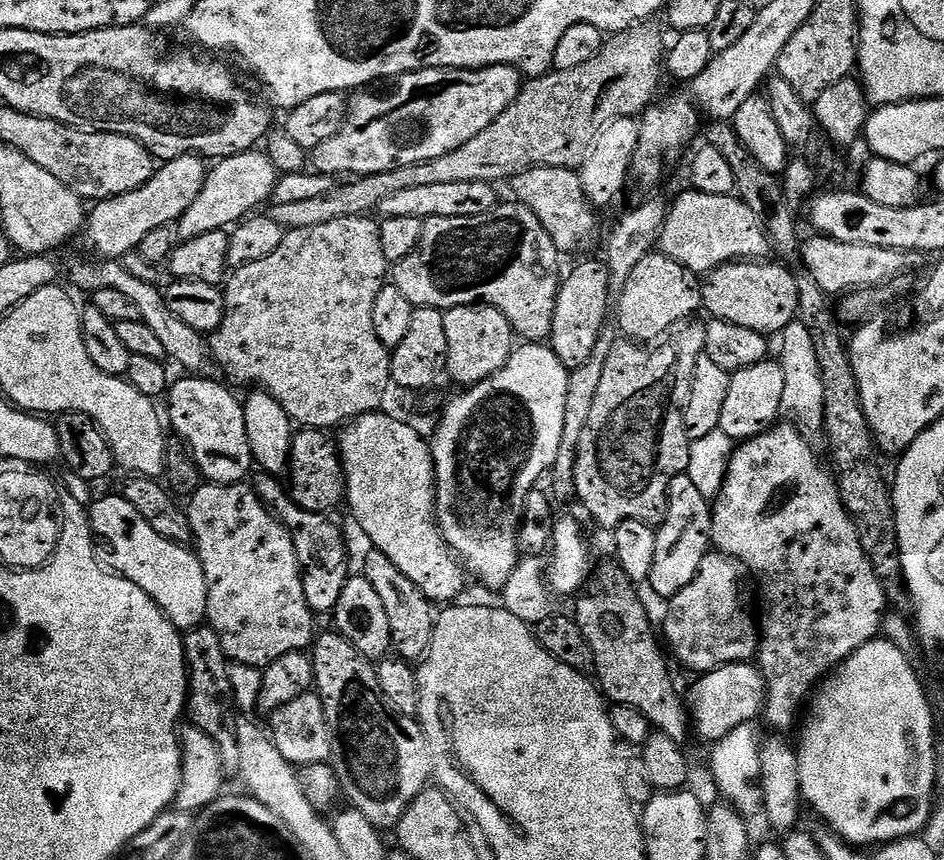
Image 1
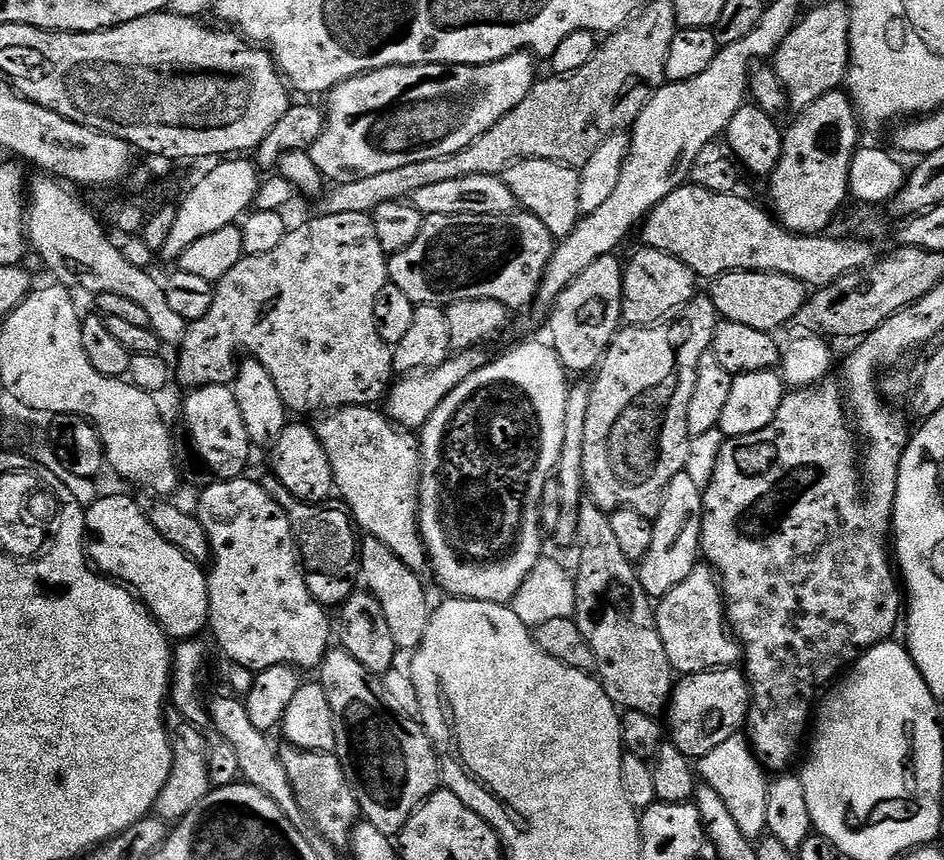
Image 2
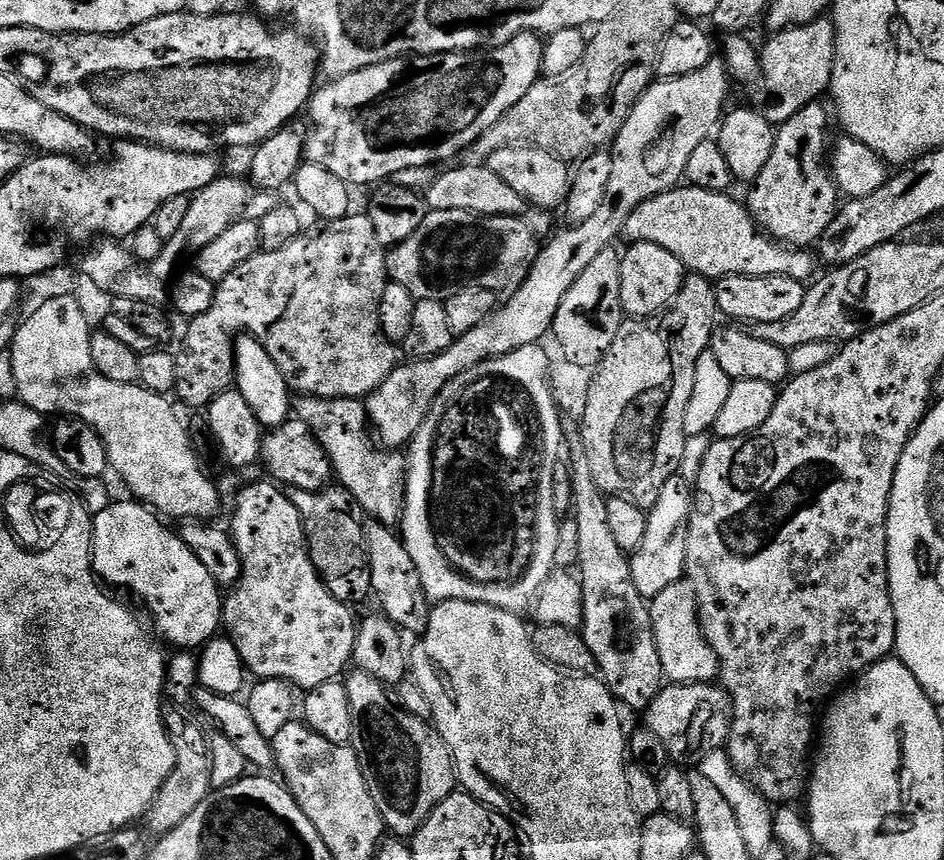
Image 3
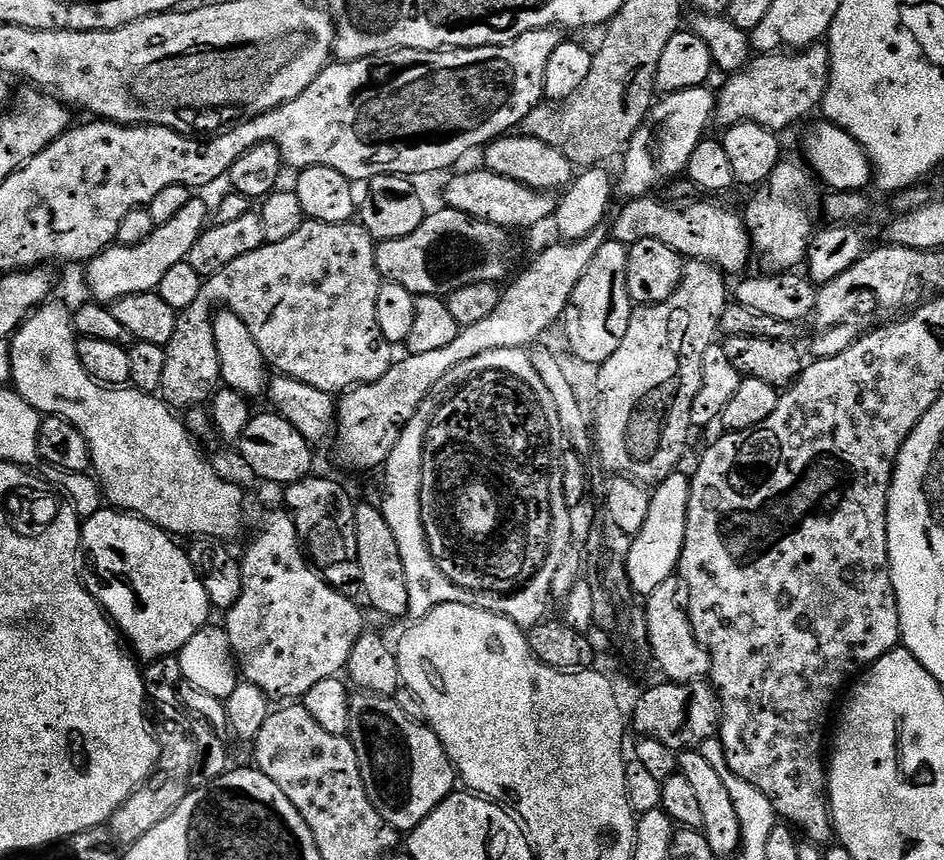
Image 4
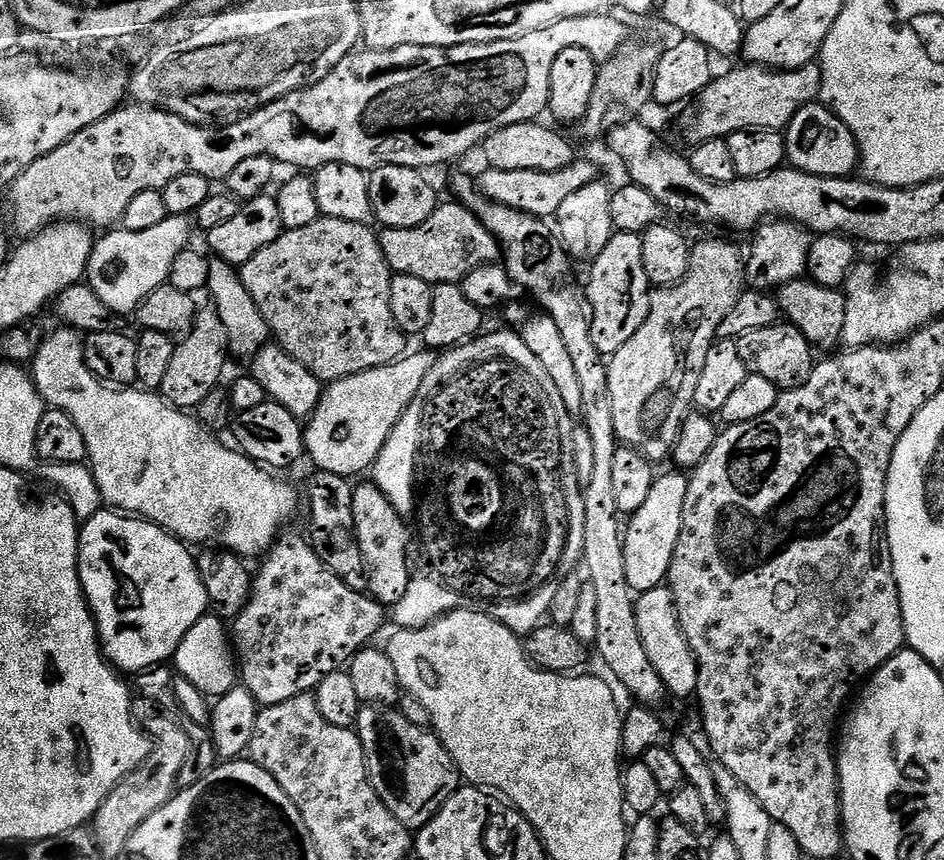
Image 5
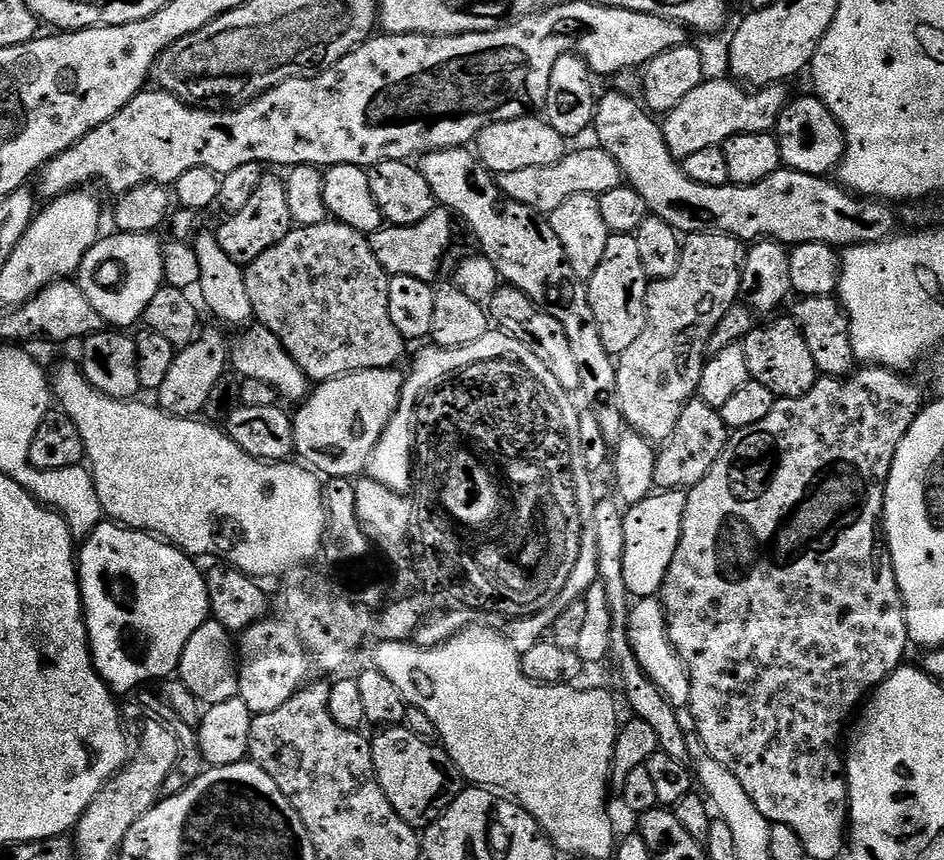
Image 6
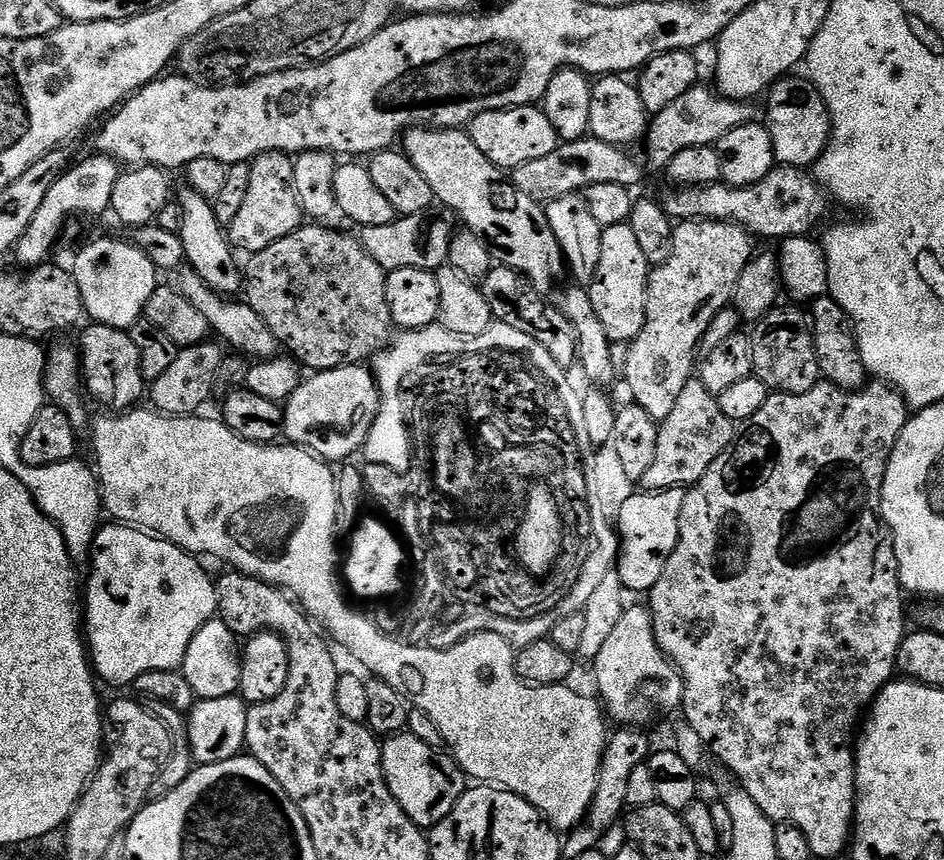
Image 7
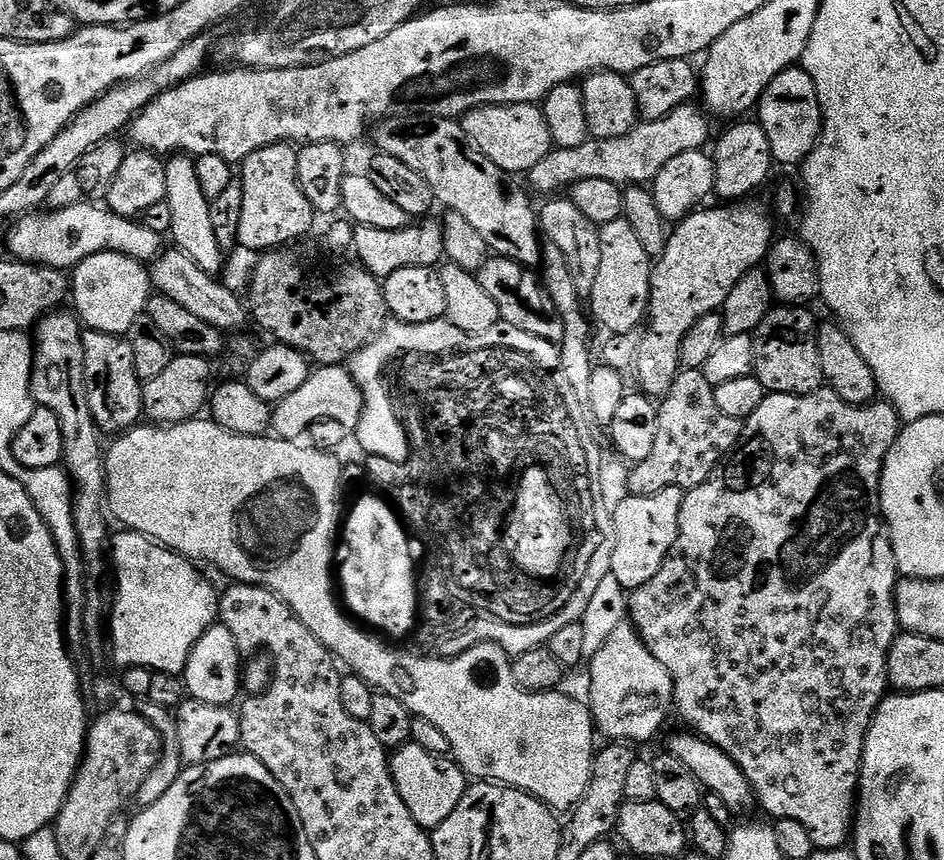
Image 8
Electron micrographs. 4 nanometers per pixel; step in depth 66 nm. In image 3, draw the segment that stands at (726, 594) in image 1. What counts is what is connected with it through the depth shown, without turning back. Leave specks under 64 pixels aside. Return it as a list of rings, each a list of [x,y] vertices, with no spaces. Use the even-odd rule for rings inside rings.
[[[685,578],[666,586],[662,594],[651,597],[652,625],[658,646],[658,656],[662,658],[662,670],[673,684],[700,684],[717,679],[722,663],[711,641],[704,635],[702,627],[702,604],[696,601],[696,588]]]

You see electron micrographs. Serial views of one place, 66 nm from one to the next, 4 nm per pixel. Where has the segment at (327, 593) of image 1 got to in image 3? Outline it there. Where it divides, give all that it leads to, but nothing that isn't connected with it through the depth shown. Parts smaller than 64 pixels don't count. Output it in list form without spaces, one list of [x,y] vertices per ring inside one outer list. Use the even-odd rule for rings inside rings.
[[[328,486],[319,492],[294,488],[288,497],[304,523],[308,557],[326,590],[347,605],[351,605],[352,600],[369,599],[372,583],[368,559],[364,556],[364,530],[361,521],[356,521],[352,495],[339,486]]]

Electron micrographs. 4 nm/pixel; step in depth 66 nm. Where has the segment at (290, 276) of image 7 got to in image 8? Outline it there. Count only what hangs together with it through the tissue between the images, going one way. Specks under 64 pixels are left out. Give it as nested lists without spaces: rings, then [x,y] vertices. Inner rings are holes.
[[[284,246],[279,250],[269,250],[257,259],[259,261],[252,272],[248,297],[253,317],[262,327],[271,330],[273,339],[297,348],[317,365],[343,365],[351,361],[371,340],[375,340],[389,319],[390,313],[384,301],[384,285],[374,274],[360,267],[359,263],[340,264],[337,268],[315,268],[308,264],[302,253],[294,249]]]

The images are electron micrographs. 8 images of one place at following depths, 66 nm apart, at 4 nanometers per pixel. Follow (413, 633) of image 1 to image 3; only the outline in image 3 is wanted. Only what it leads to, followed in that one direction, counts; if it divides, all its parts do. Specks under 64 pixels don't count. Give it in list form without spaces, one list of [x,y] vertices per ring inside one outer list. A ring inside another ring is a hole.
[[[369,519],[367,523],[363,525],[364,556],[368,559],[371,595],[374,600],[376,596],[377,602],[380,603],[379,611],[405,633],[423,633],[428,623],[429,609],[424,608],[426,597],[421,590],[418,572],[414,570],[414,562],[406,550],[403,539],[396,535],[391,527],[380,524],[377,520]]]

